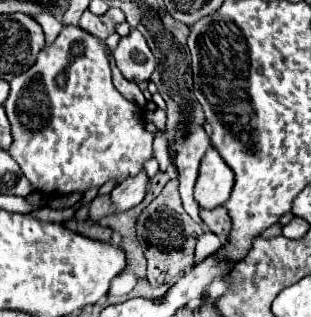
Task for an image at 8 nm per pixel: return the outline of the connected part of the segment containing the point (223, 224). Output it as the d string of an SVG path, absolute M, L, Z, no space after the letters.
M218 206L214 210L200 210L200 218L210 228L210 232L220 238L226 238L226 234L230 232L230 216L224 206Z

